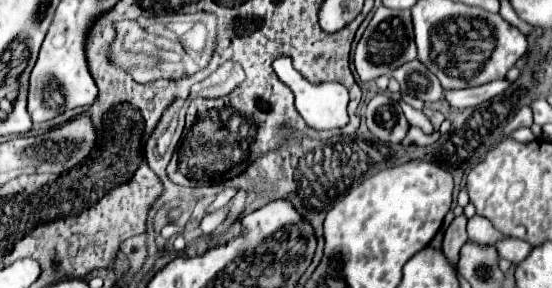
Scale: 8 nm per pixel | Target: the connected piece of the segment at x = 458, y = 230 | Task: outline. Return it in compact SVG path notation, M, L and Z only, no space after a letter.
M464 214L456 216L454 222L452 222L452 226L448 226L448 230L444 232L444 246L442 248L444 248L446 258L454 266L458 262L458 252L460 252L464 240L468 240L468 236L466 236L466 222L468 222L468 218Z

